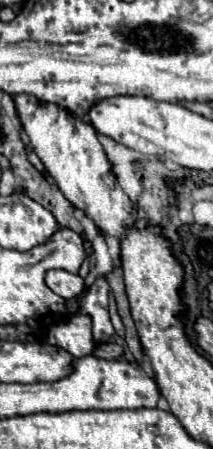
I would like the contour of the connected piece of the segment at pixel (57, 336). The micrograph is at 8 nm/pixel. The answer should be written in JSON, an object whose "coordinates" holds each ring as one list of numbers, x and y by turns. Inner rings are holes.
{"coordinates":[[75,314,67,320,53,324,45,340,53,346,67,350,77,358,87,356,95,350,95,342,91,334,91,318,87,314]]}

